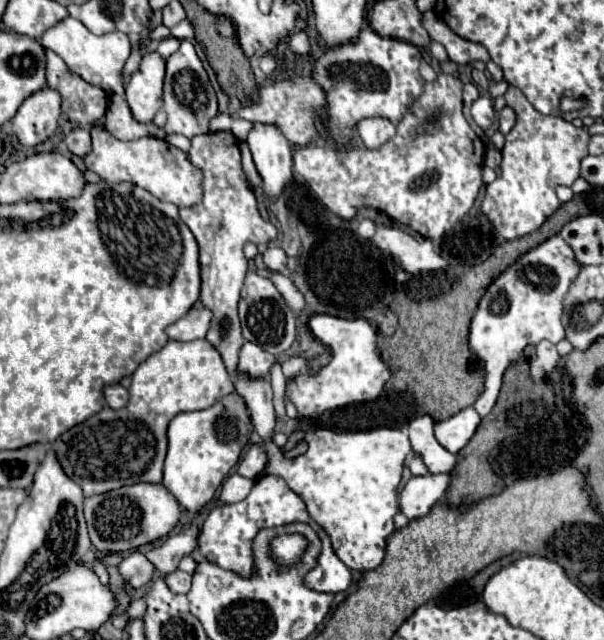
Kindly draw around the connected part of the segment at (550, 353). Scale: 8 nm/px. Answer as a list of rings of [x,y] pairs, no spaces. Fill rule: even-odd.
[[[542,340],[536,346],[536,358],[530,360],[530,376],[534,382],[540,382],[550,376],[550,372],[556,368],[560,356],[556,352],[556,346],[548,340]]]

